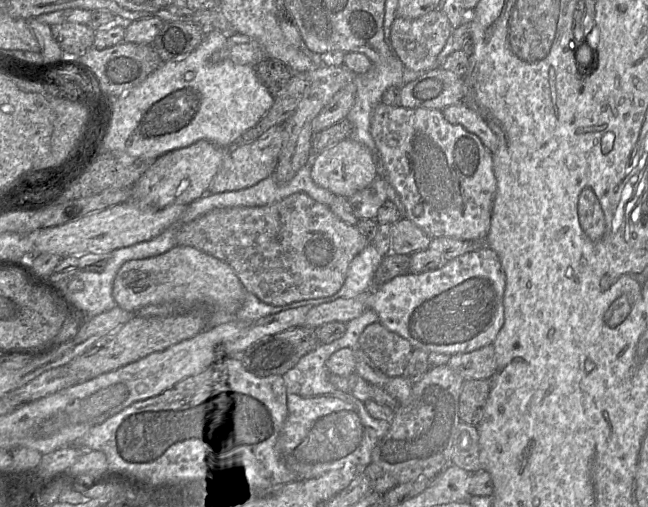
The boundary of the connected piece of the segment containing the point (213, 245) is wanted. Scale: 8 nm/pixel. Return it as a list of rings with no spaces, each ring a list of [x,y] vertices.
[[[297,192],[266,206],[215,209],[183,224],[176,234],[176,243],[179,246],[194,247],[227,263],[246,291],[267,304],[282,306],[337,293],[345,282],[351,261],[370,240],[355,225],[338,218],[327,205]]]

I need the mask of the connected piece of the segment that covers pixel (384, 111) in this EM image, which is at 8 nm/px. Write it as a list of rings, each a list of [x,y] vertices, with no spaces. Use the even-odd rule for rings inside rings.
[[[382,102],[371,114],[370,133],[383,159],[389,183],[405,207],[404,217],[430,238],[485,241],[490,230],[497,181],[493,171],[493,154],[479,137],[461,125],[449,123],[441,110],[390,106]]]

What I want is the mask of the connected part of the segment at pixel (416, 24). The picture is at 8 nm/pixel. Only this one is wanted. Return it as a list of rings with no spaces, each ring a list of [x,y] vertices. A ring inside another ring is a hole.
[[[437,8],[416,19],[396,17],[391,26],[389,44],[406,69],[428,71],[437,66],[437,56],[445,46],[452,31],[453,28],[446,14],[441,8]]]

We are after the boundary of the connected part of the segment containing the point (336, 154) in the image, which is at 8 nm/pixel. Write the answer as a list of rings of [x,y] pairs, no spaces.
[[[346,138],[314,154],[310,163],[311,178],[314,183],[334,195],[345,198],[366,188],[377,176],[376,165],[370,150],[352,138]]]

